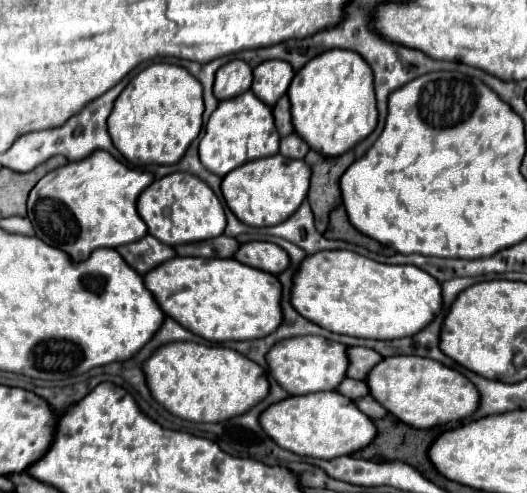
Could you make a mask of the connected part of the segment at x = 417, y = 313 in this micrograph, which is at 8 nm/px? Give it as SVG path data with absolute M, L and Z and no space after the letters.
M334 249L306 255L292 277L290 303L312 323L364 339L400 339L424 329L442 307L440 283L414 265L384 265L356 251Z

